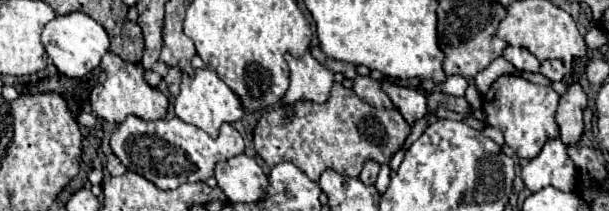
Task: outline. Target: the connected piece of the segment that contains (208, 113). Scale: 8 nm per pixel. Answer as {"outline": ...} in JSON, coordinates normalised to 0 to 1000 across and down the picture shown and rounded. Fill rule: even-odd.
{"outline":[[[319,332],[319,360],[312,370],[309,351],[299,360],[299,398],[296,398],[296,445],[286,483],[286,521],[289,521],[289,550],[299,569],[299,578],[309,578],[309,588],[319,588],[325,607],[332,607],[335,626],[342,626],[348,654],[358,645],[358,616],[368,578],[388,578],[401,550],[401,502],[391,464],[391,445],[371,408],[355,341],[348,332]]]}

